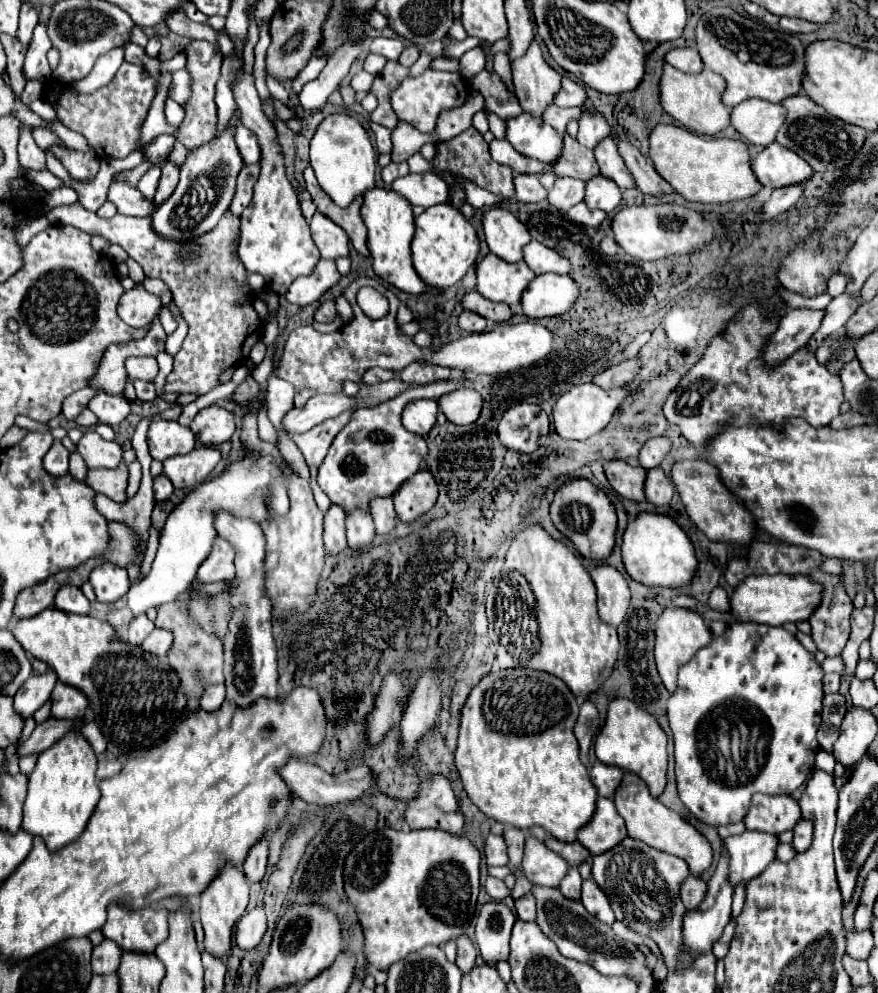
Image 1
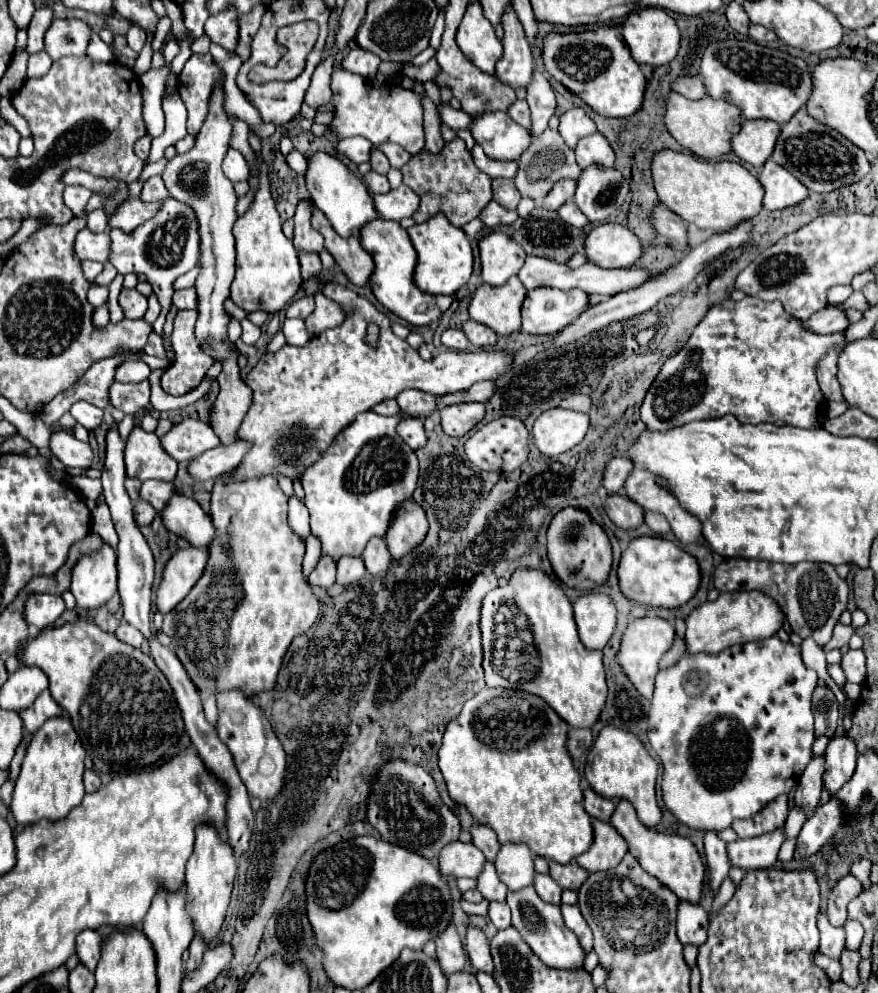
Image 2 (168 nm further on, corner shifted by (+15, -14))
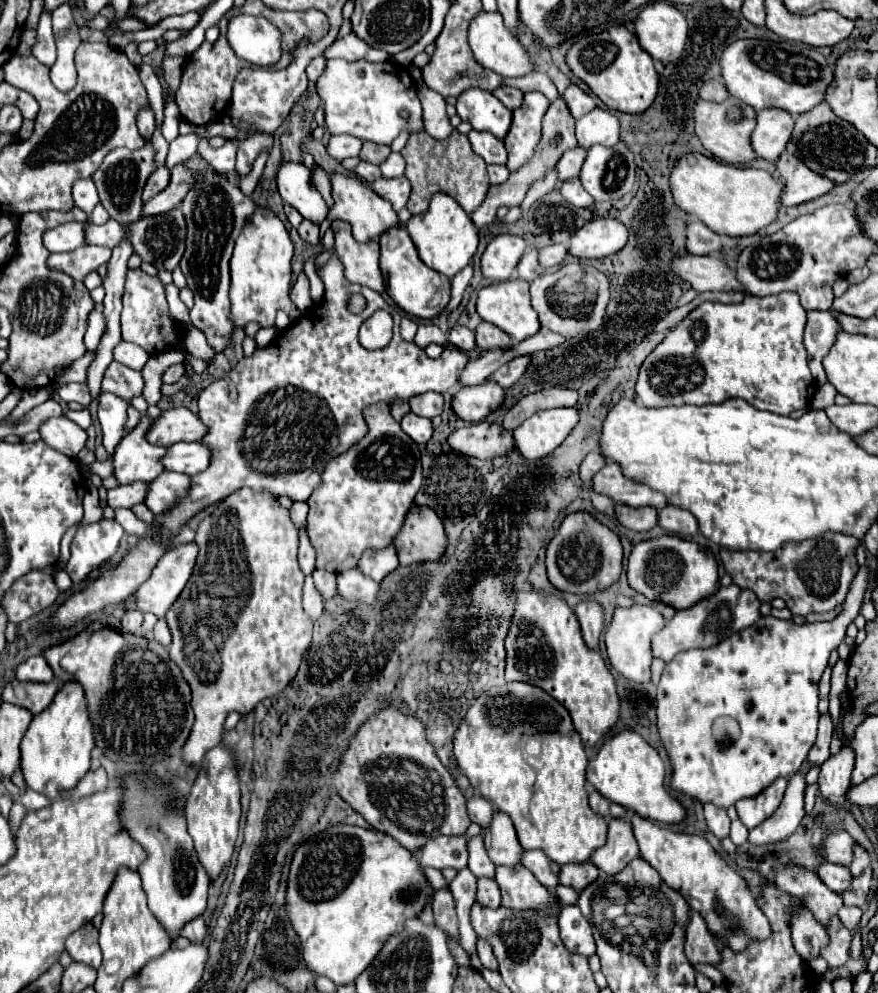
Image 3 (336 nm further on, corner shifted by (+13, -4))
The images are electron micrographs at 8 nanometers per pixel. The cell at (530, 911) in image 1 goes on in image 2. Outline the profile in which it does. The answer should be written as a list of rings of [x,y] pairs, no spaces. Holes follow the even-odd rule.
[[[490,902],[488,916],[498,930],[504,930],[510,926],[510,908],[506,902]]]

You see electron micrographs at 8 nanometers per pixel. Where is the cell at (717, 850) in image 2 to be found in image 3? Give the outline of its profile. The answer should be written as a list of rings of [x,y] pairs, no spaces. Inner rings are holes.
[[[704,804],[704,816],[708,822],[708,828],[722,840],[730,832],[730,818],[726,814],[726,808],[720,808],[716,804]]]

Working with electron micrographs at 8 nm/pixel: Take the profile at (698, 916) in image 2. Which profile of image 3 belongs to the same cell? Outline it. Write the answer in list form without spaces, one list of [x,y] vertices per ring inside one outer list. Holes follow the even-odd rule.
[[[690,912],[690,928],[686,932],[686,956],[692,966],[696,964],[710,964],[718,966],[722,956],[716,948],[716,940],[706,928],[706,922],[702,922],[702,916],[698,912]]]

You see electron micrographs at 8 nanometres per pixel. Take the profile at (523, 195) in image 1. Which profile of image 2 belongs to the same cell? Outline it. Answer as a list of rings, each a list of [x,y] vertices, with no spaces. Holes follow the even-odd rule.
[[[496,178],[496,180],[492,182],[492,190],[494,190],[494,200],[496,200],[500,206],[504,206],[506,210],[516,210],[516,208],[518,208],[522,196],[520,196],[520,192],[516,190],[516,186],[514,186],[512,180]]]

